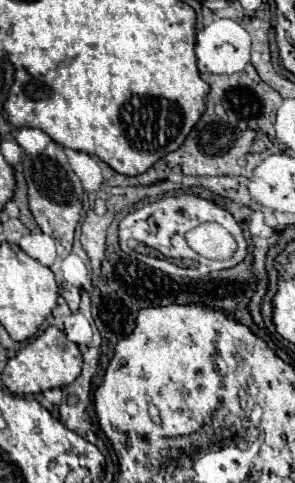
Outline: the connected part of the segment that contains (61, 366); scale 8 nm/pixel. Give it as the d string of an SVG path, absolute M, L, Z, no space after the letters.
M49 326L43 334L33 338L23 350L19 350L5 366L1 380L9 388L9 392L17 396L31 396L45 392L49 388L63 388L69 386L81 374L81 352L75 342L71 342L65 332L55 326Z

